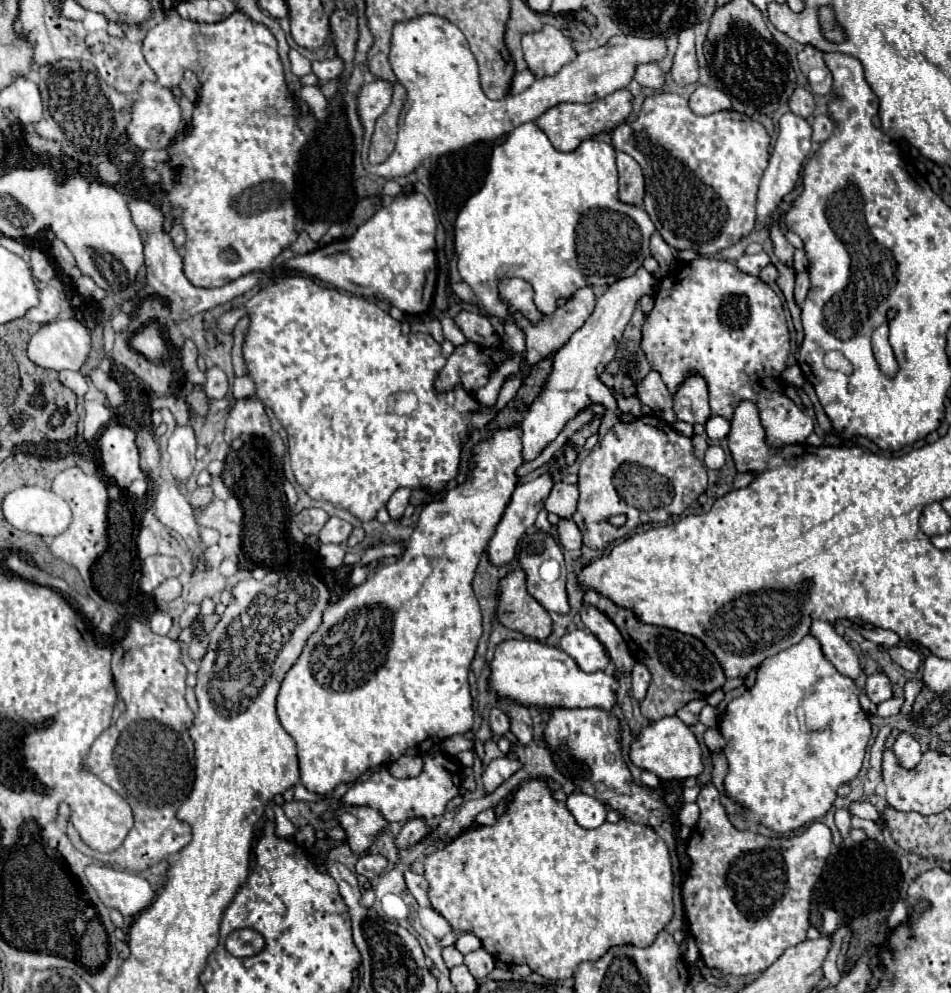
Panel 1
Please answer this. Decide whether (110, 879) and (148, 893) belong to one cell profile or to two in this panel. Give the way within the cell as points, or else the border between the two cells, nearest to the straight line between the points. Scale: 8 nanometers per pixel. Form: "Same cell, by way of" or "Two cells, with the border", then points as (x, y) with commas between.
Same cell, by way of (120, 888)

